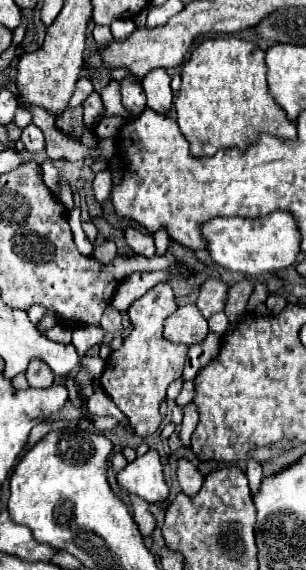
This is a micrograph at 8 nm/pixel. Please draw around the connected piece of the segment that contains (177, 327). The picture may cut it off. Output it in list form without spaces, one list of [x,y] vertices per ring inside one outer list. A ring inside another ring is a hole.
[[[182,305],[164,321],[164,337],[172,343],[198,345],[208,337],[208,323],[196,305]]]

